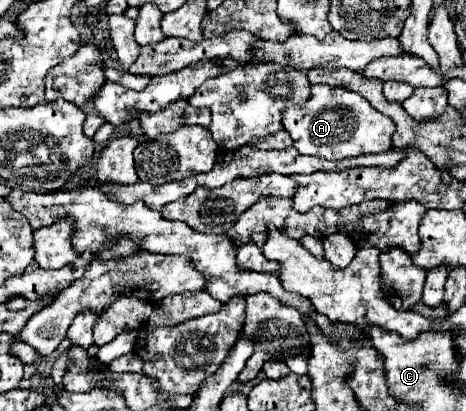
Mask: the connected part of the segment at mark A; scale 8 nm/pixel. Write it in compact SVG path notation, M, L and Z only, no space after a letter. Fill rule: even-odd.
M310 85L310 99L304 105L288 107L282 113L282 125L294 139L294 147L300 155L338 161L358 155L378 155L392 149L394 121L370 107L368 99L344 87Z

